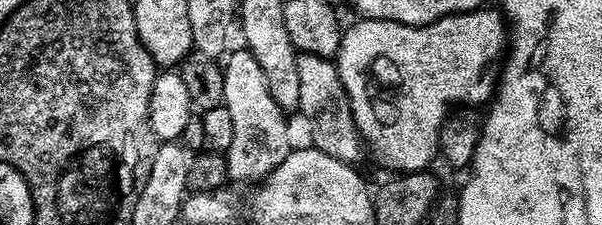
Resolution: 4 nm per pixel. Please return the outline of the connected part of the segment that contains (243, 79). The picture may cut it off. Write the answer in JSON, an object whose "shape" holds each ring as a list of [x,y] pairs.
{"shape":[[[240,47],[222,66],[224,75],[224,99],[222,105],[229,107],[233,115],[233,143],[229,143],[225,154],[227,175],[232,182],[258,183],[291,153],[293,142],[287,130],[285,112],[271,94],[265,71],[251,50]]]}

